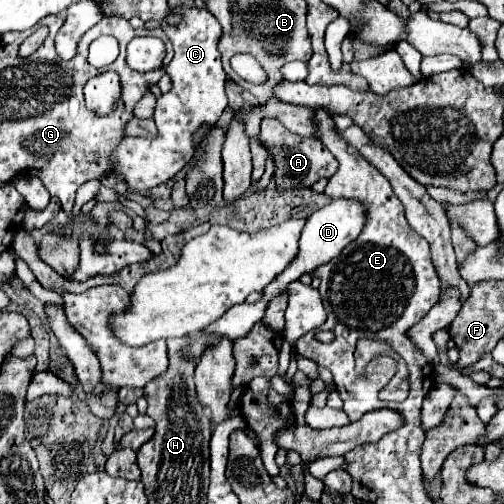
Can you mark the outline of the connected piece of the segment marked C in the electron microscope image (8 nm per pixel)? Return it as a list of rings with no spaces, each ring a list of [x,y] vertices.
[[[175,9],[173,13],[181,13],[183,21],[175,27],[161,25],[173,43],[175,57],[165,67],[173,87],[155,103],[153,121],[157,125],[157,137],[123,137],[119,147],[111,153],[113,171],[119,173],[133,191],[147,191],[173,179],[191,161],[199,143],[195,139],[199,127],[213,127],[227,107],[225,71],[217,49],[217,41],[223,33],[219,21],[207,9]]]

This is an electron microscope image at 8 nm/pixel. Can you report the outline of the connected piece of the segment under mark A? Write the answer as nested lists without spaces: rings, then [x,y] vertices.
[[[265,117],[261,121],[261,139],[265,141],[267,149],[275,157],[275,181],[281,189],[301,189],[311,187],[321,177],[329,177],[337,171],[337,159],[327,151],[327,147],[319,139],[305,139],[291,131],[287,131],[277,119]]]

